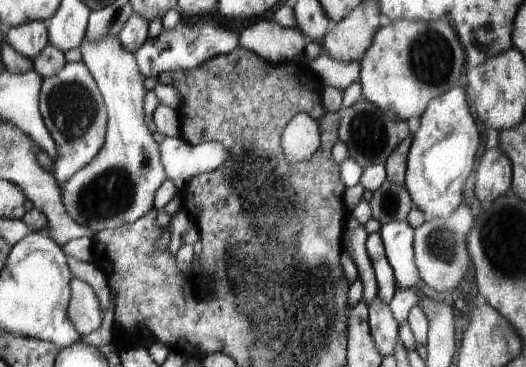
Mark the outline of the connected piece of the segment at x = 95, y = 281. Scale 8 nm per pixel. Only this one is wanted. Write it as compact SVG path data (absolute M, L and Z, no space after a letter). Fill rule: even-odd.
M68 255L67 263L72 278L78 278L90 285L98 299L100 299L100 307L102 311L106 312L110 307L110 295L107 276L100 269L100 266L96 266L93 262L77 262L74 257Z

